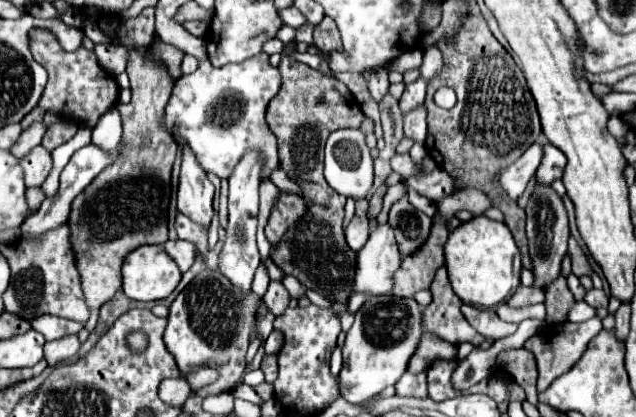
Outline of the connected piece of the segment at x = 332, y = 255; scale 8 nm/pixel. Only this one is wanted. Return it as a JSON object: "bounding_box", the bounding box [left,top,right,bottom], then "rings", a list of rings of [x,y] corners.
{"bounding_box":[267,55,363,303],"rings":[[[283,55],[279,73],[281,89],[267,107],[267,125],[277,137],[281,169],[303,191],[307,213],[287,229],[279,245],[271,247],[271,259],[279,269],[297,277],[301,285],[347,303],[355,275],[355,253],[347,247],[341,229],[347,197],[333,191],[323,177],[323,147],[333,131],[359,127],[363,113],[343,83],[295,61],[291,55]]]}

